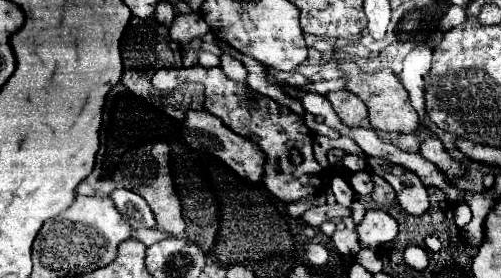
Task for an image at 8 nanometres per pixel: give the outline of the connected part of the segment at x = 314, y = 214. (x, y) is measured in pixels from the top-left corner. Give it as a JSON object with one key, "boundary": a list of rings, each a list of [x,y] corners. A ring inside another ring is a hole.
{"boundary":[[[317,205],[317,207],[311,207],[311,209],[307,209],[303,215],[301,215],[301,219],[307,223],[307,225],[311,225],[311,227],[319,227],[325,219],[329,219],[329,211],[331,211],[333,207],[329,207],[329,205]]]}

